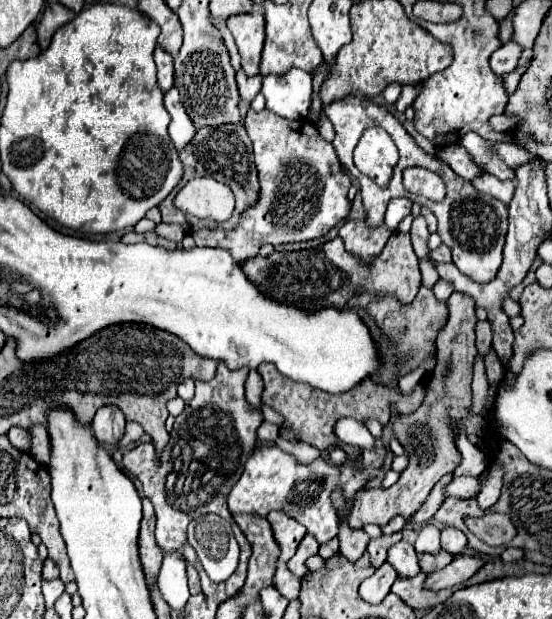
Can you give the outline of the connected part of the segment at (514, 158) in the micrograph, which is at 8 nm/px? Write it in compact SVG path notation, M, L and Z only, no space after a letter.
M503 144L503 146L491 146L505 162L507 166L517 166L519 162L527 162L527 158L535 158L533 154L527 154L523 148L515 146L515 144Z

